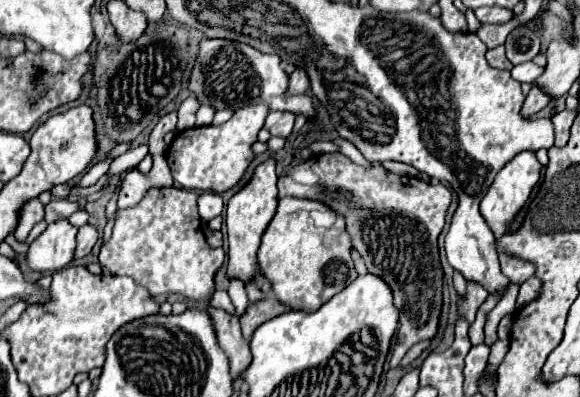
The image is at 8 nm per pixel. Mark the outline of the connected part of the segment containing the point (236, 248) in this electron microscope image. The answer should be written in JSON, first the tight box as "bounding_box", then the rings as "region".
{"bounding_box":[226,137,286,281],"region":[[[270,137],[268,151],[272,153],[264,163],[260,163],[254,173],[252,179],[228,201],[226,205],[226,227],[228,227],[228,277],[240,277],[244,281],[250,281],[256,273],[258,273],[258,265],[256,265],[256,251],[260,247],[260,237],[264,233],[264,229],[268,227],[270,219],[276,213],[276,205],[278,205],[278,191],[276,191],[276,159],[274,155],[284,147],[286,139],[284,137]]]}

